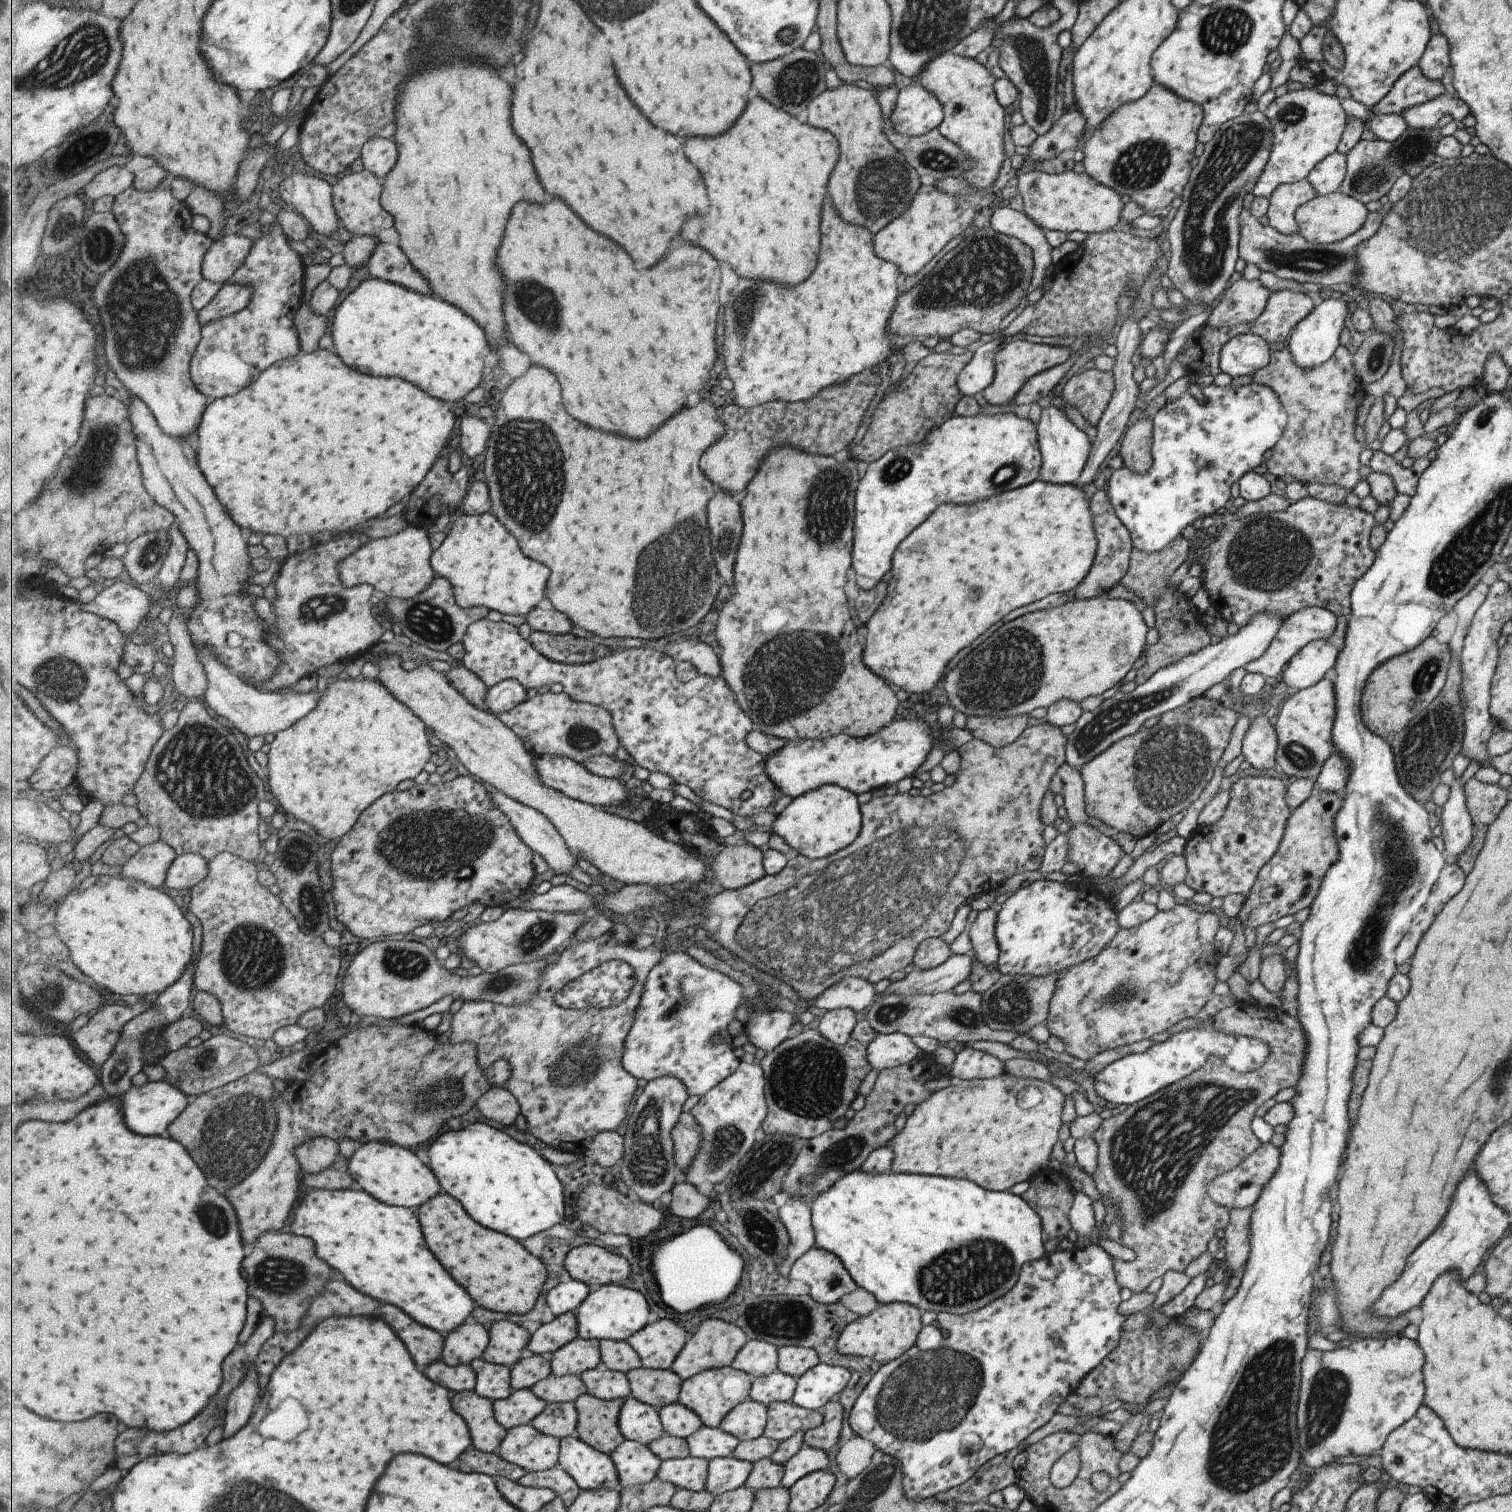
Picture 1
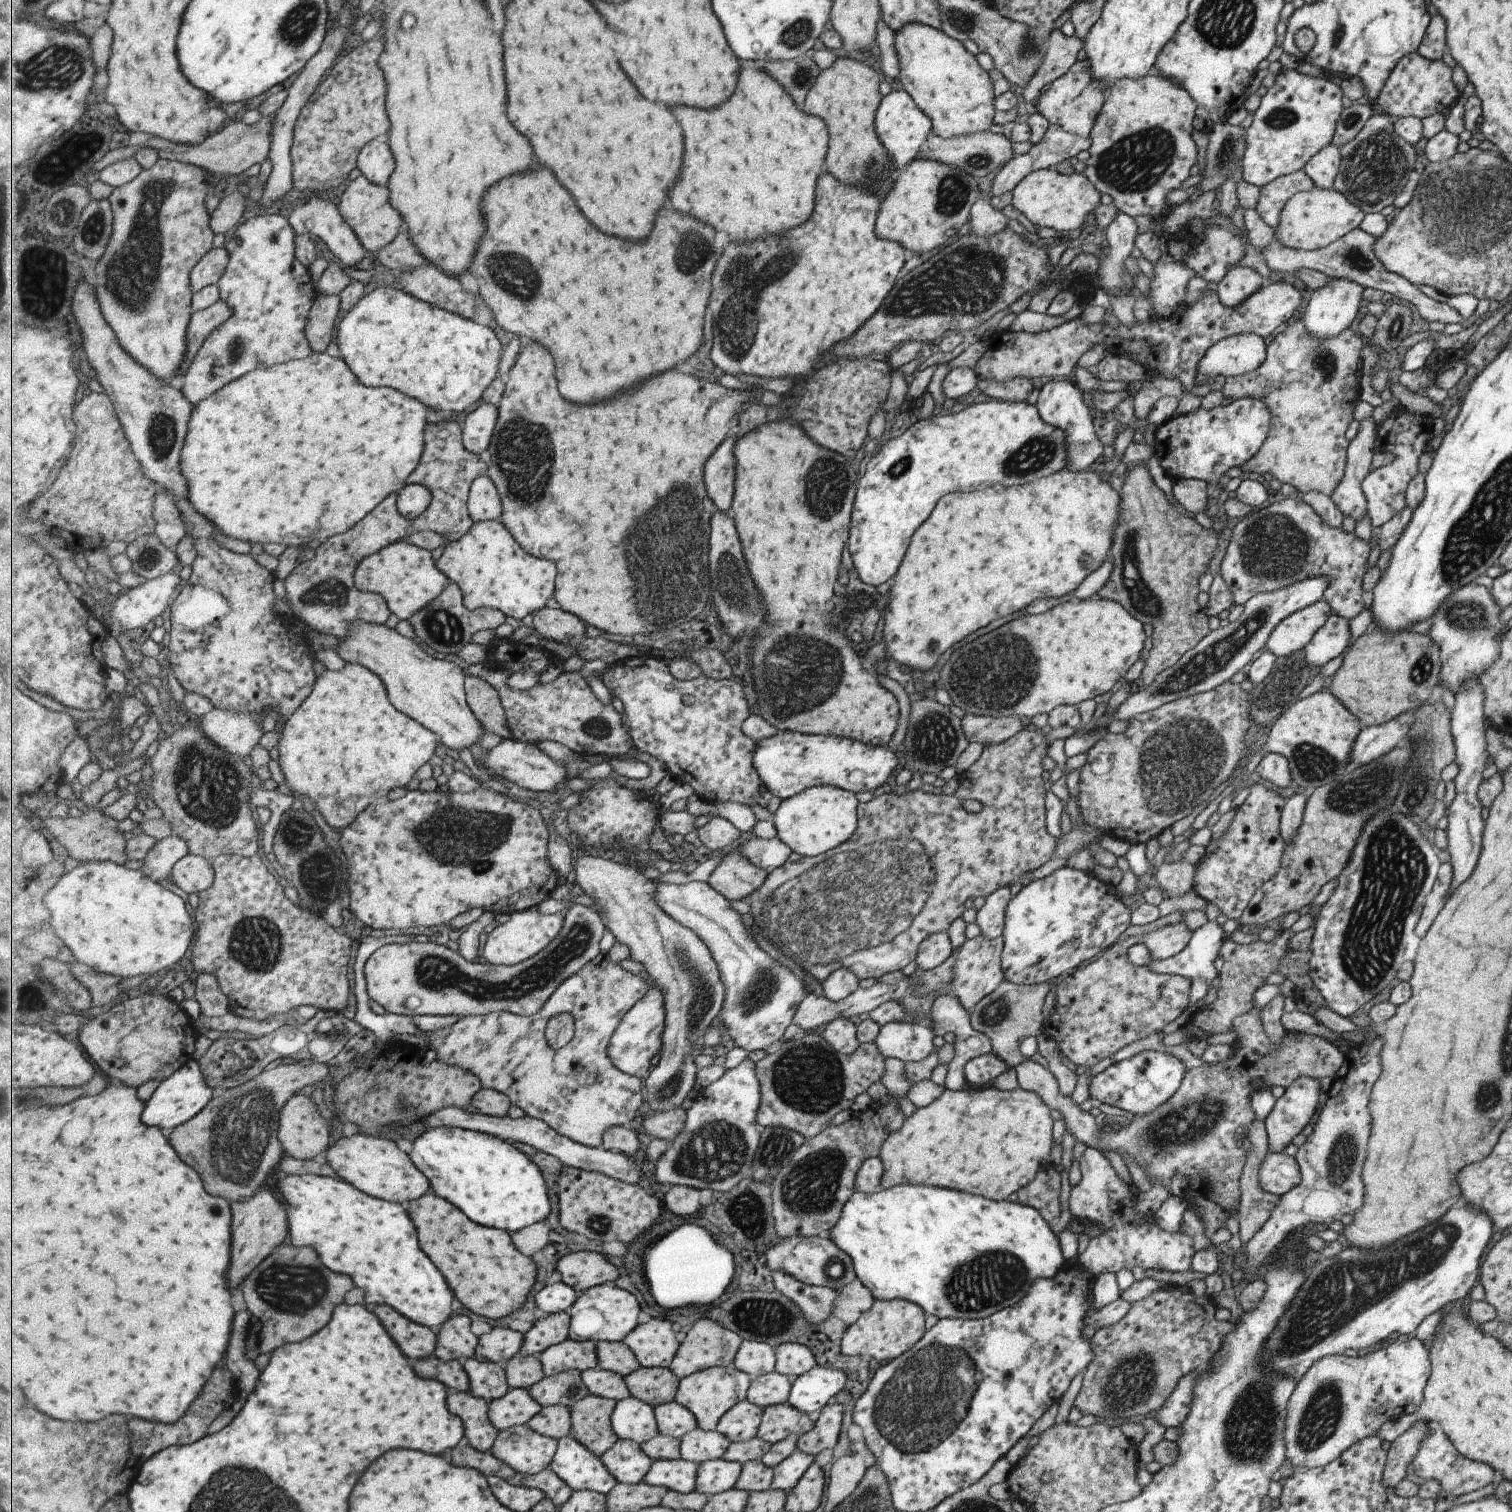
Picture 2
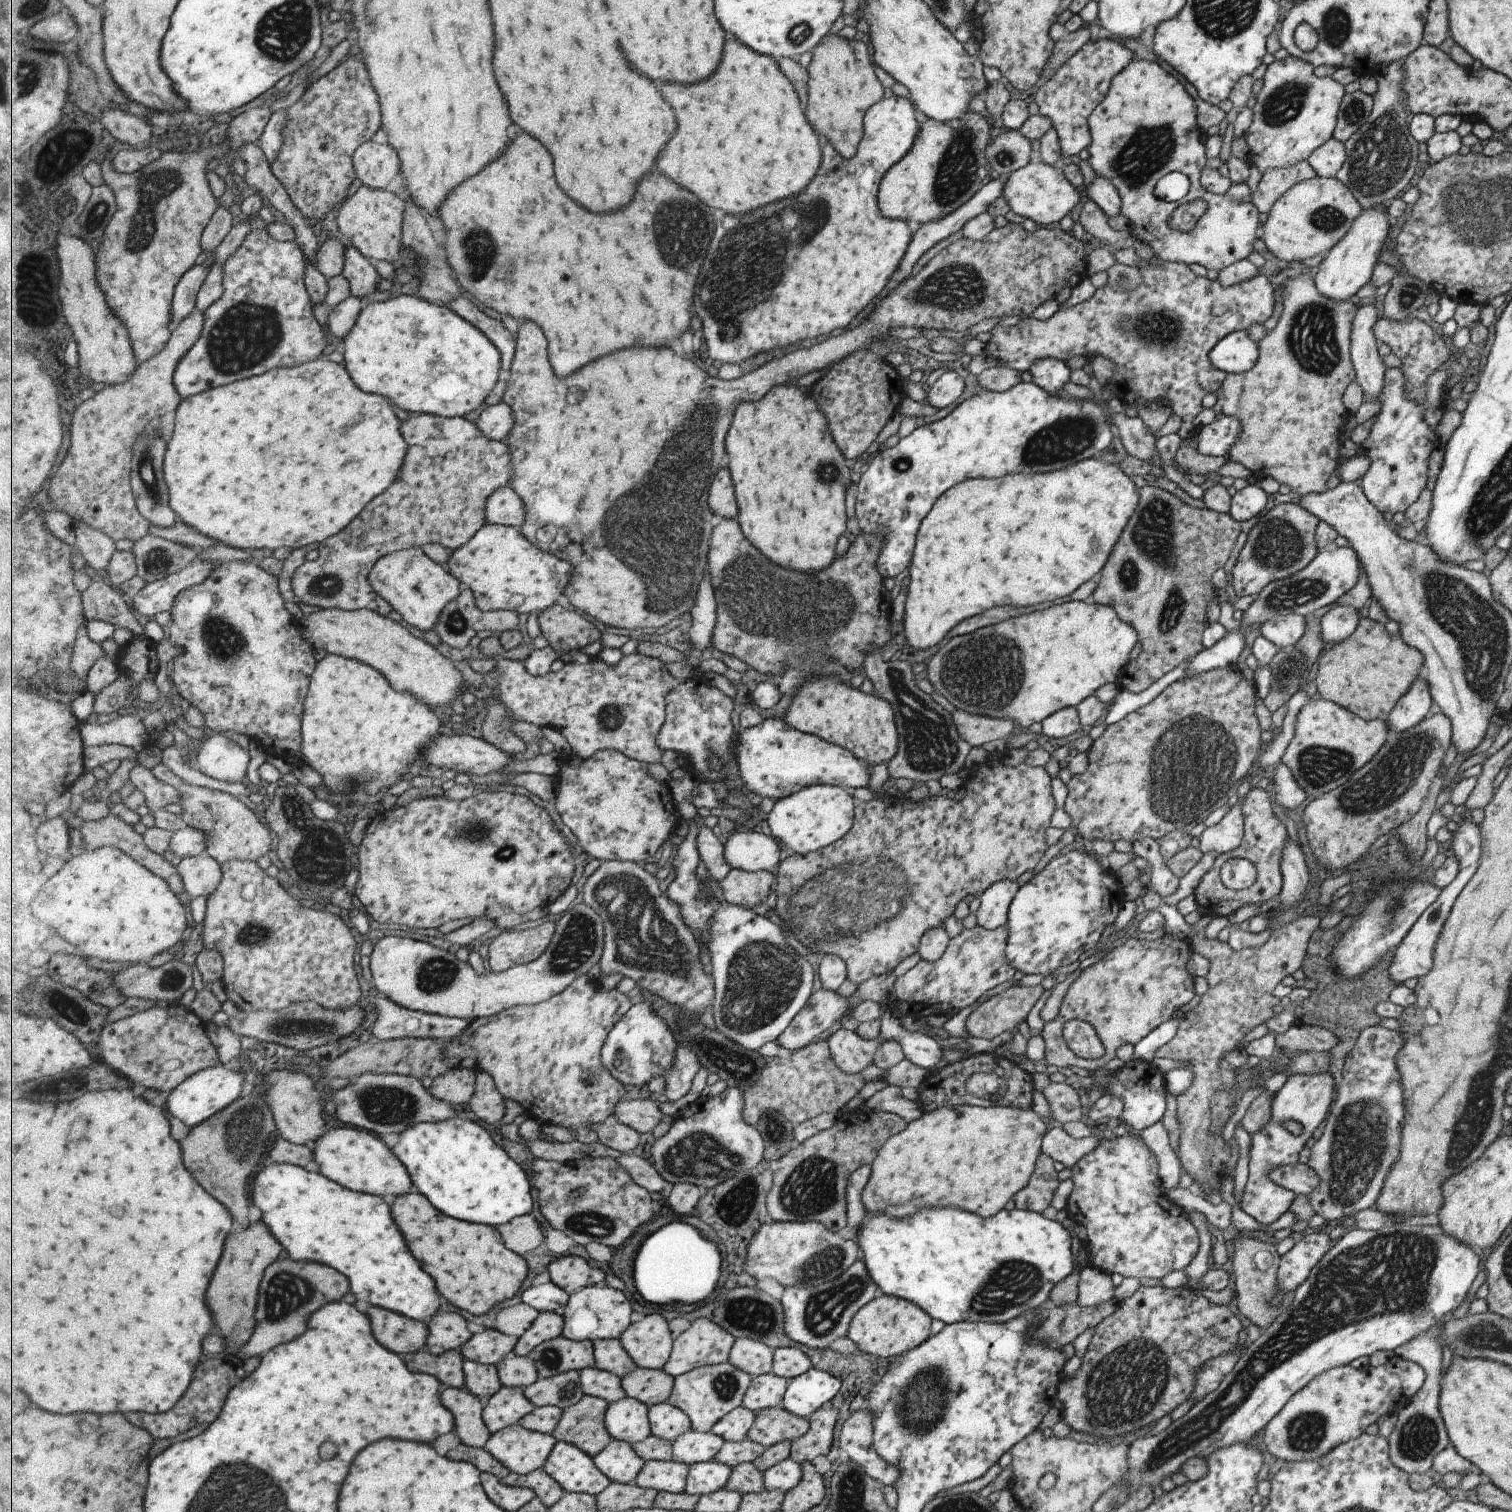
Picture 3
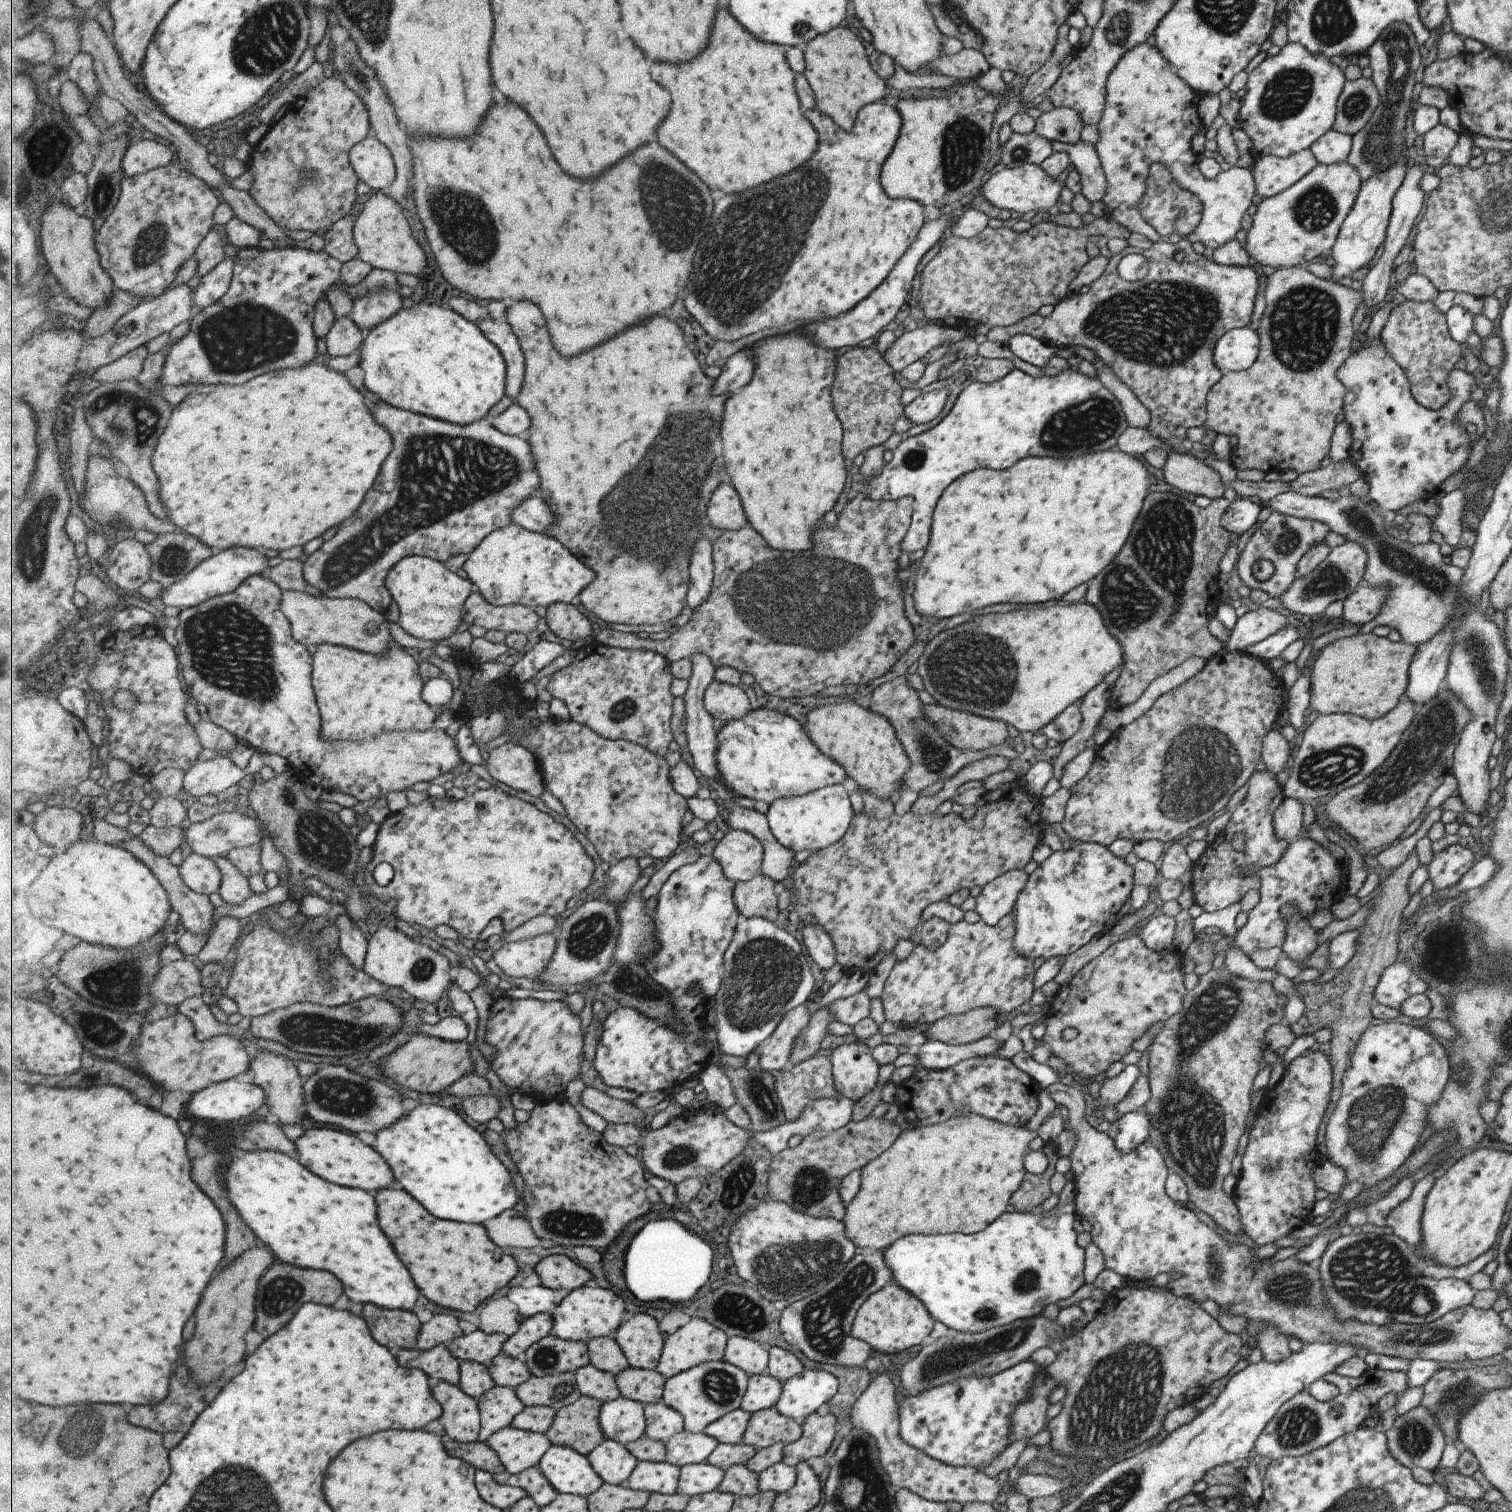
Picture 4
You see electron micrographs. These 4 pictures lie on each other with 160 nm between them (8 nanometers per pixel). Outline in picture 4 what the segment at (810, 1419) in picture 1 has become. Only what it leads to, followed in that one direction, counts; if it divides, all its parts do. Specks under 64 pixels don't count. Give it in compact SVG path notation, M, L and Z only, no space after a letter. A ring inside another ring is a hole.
M775 1406L752 1415L743 1443L764 1449L773 1443L792 1443L801 1436L800 1422L781 1416Z

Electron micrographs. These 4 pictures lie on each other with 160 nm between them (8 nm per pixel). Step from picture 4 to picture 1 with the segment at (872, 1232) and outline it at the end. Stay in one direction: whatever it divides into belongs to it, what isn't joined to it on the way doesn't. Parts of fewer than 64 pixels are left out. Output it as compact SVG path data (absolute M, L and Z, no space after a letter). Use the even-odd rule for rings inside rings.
M1007 1073L992 1079L953 1081L944 1089L932 1092L921 1101L887 1146L892 1150L890 1170L893 1173L965 1178L985 1190L1009 1190L1013 1184L1031 1180L1046 1169L1051 1147L1061 1126L1063 1093L1047 1081L1020 1079Z

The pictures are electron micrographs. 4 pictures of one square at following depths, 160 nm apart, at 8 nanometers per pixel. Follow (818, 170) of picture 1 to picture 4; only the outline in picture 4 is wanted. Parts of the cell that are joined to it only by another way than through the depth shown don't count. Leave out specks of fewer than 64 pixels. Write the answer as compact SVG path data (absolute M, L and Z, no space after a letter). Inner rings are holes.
M727 6L717 12L713 36L703 54L681 64L655 62L653 76L673 92L669 118L657 130L661 144L665 144L665 148L679 160L685 160L685 164L689 164L689 168L693 168L693 172L697 172L713 190L729 194L769 182L805 162L817 146L815 130L799 112L797 94L793 90L793 72L789 70L781 48L755 38L741 26Z

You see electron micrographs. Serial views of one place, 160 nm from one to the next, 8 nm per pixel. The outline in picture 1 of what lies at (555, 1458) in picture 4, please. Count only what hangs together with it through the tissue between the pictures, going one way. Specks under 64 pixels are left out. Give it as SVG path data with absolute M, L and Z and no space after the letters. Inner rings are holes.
M577 1435L562 1438L559 1464L565 1469L565 1472L568 1472L577 1481L582 1490L607 1489L621 1491L623 1489L612 1457L593 1448L592 1445L587 1444Z

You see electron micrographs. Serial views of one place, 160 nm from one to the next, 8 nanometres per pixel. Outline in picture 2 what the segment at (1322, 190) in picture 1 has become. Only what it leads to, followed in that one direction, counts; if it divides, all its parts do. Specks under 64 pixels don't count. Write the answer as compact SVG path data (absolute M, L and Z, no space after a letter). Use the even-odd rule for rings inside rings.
M1329 143L1318 150L1302 168L1313 181L1313 186L1322 189L1332 187L1340 165L1340 149Z

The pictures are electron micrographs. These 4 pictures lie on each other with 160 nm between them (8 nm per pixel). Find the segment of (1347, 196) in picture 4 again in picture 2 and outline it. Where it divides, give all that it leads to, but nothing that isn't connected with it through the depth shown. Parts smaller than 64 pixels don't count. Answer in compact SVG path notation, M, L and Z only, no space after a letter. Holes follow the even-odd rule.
M1312 186L1310 189L1296 192L1285 201L1274 228L1273 238L1290 249L1314 251L1357 229L1364 215L1361 209L1351 204L1333 187L1322 189Z

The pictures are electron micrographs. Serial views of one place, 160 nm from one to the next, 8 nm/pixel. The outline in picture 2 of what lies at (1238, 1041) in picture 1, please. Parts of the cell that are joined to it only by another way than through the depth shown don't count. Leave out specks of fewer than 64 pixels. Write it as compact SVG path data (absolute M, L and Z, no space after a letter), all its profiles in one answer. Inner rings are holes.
M1141 1051L1092 1076L1088 1083L1088 1096L1133 1115L1146 1115L1176 1091L1185 1073L1186 1070L1179 1060L1161 1052Z

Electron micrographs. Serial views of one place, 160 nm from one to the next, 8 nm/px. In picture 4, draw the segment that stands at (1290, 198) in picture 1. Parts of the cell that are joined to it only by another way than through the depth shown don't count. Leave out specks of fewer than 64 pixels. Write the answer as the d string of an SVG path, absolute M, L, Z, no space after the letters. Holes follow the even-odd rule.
M1308 148L1284 157L1261 155L1255 158L1251 172L1256 199L1276 195L1305 176L1316 164Z

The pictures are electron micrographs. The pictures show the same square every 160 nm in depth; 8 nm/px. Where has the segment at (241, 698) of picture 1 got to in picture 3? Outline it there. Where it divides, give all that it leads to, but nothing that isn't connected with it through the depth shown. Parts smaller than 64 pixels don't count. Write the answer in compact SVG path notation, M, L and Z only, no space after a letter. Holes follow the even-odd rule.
M205 730L197 737L196 760L201 773L225 782L241 782L247 776L248 751L221 733Z

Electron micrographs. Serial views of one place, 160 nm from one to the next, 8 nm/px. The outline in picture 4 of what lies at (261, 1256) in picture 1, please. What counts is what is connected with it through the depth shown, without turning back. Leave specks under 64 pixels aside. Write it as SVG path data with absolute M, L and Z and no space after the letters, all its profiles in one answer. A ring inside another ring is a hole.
M285 1262L272 1264L267 1272L260 1278L256 1306L255 1330L269 1338L279 1328L283 1328L300 1311L300 1308L309 1301L333 1307L335 1302L344 1293L344 1286L339 1278L325 1270L307 1270L289 1266Z

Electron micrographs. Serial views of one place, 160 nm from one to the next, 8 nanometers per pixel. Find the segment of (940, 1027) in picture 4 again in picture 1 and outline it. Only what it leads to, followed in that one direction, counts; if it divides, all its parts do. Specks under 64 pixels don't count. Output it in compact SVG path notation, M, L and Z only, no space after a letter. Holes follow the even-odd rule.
M1058 974L1046 977L1024 977L1023 975L1001 975L995 984L980 994L981 1020L994 1031L1027 1033L1028 1030L1046 1022L1049 999L1056 990Z

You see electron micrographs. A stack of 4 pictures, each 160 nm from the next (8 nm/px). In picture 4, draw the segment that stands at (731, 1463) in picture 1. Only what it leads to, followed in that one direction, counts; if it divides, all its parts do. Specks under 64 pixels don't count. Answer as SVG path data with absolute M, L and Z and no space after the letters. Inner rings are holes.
M693 1463L682 1467L678 1492L682 1495L704 1495L719 1488L725 1470L711 1463Z

